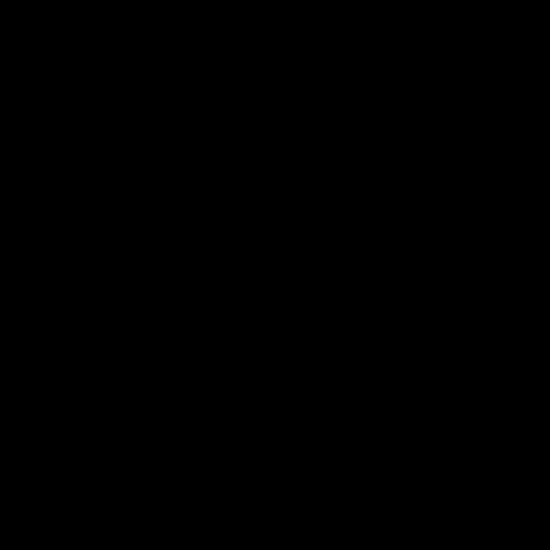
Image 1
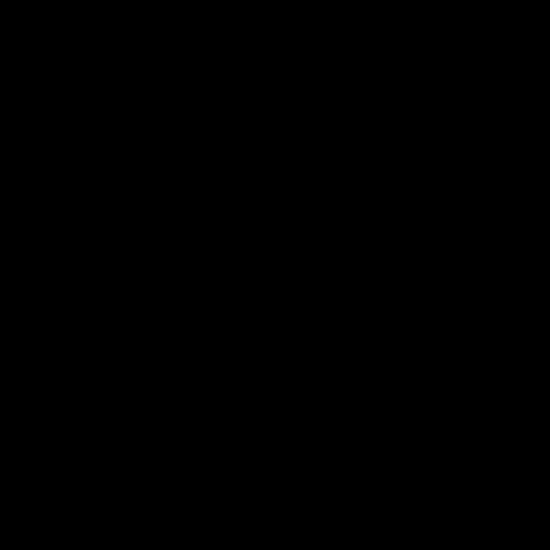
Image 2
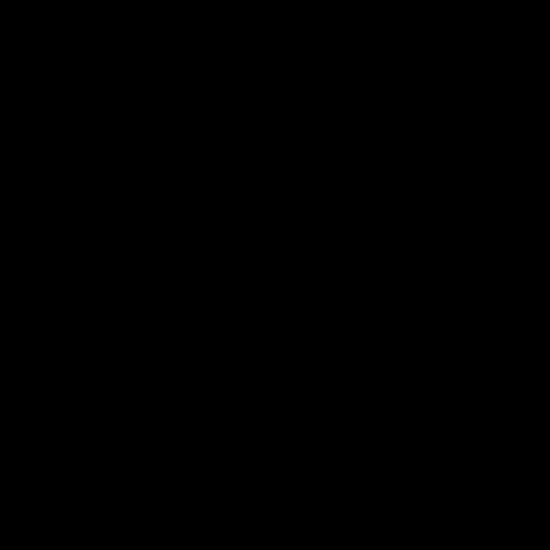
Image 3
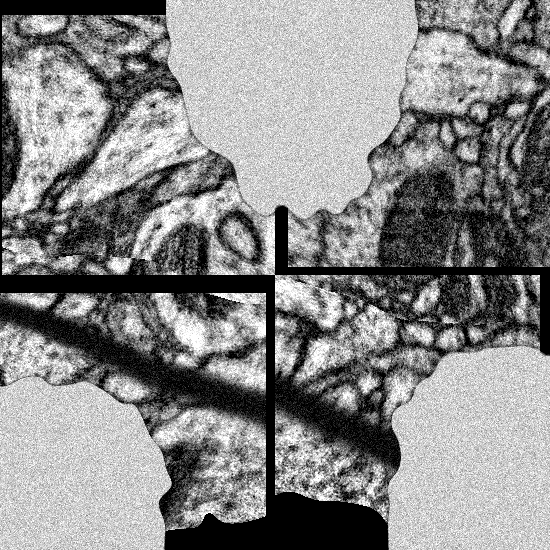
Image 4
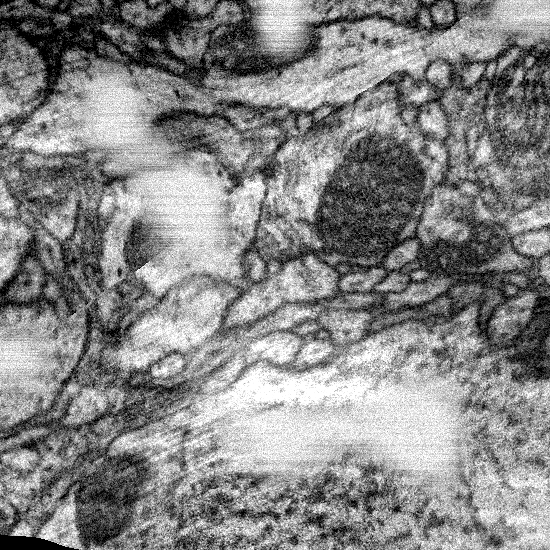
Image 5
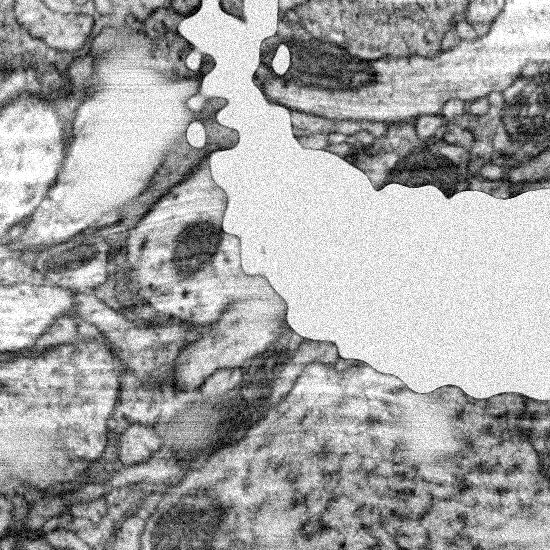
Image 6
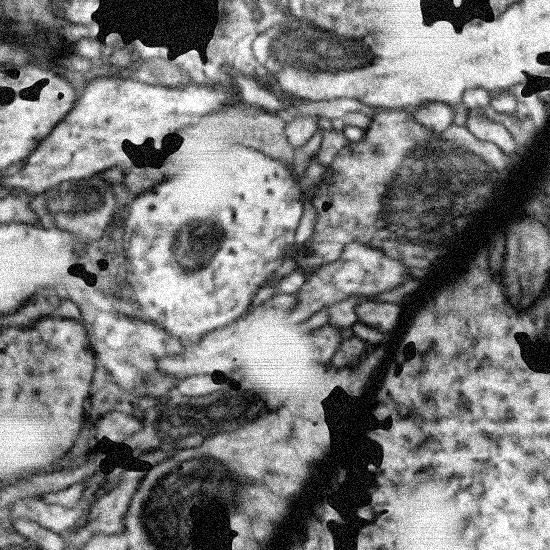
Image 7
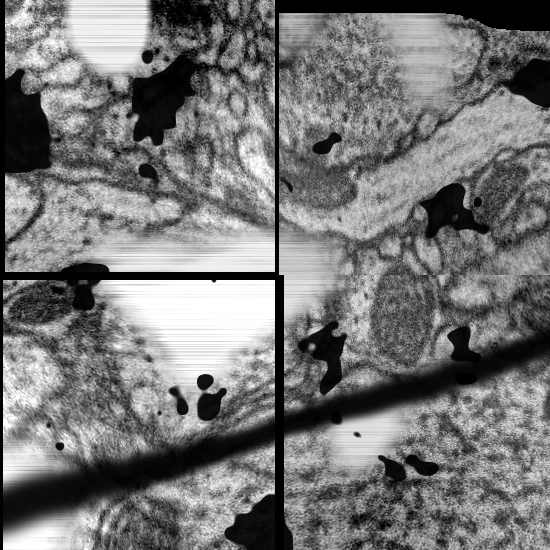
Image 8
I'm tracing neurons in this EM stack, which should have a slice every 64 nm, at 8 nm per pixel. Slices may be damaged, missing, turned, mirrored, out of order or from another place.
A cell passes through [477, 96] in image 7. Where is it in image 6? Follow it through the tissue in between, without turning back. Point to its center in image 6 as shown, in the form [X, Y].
[454, 108]

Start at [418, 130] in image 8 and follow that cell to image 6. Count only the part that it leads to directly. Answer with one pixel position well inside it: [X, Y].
[465, 31]

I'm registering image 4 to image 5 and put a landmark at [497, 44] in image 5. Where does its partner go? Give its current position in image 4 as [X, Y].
[541, 87]

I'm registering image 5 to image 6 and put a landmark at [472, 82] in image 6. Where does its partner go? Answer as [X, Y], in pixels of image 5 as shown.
[467, 44]

